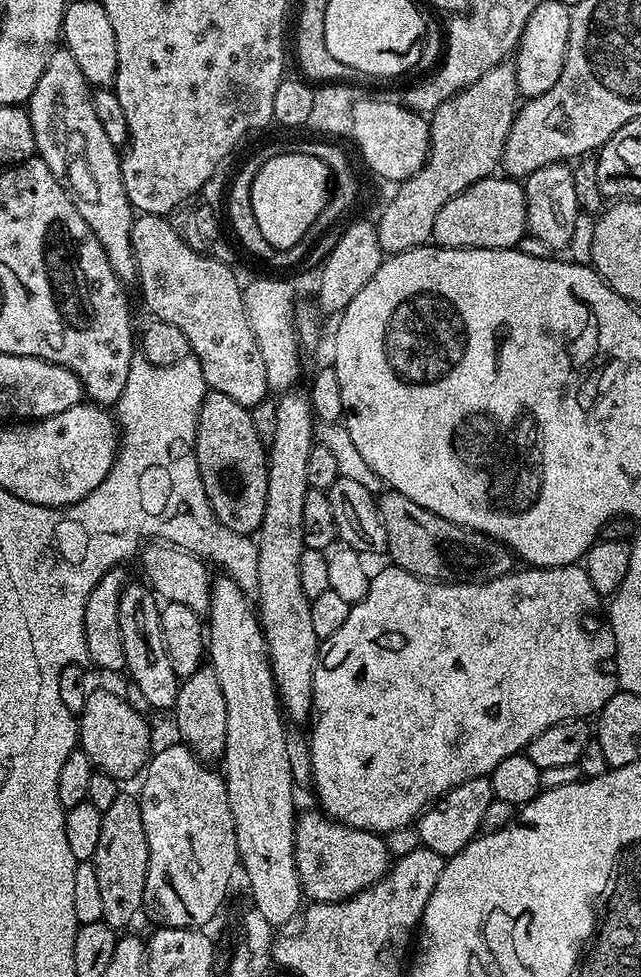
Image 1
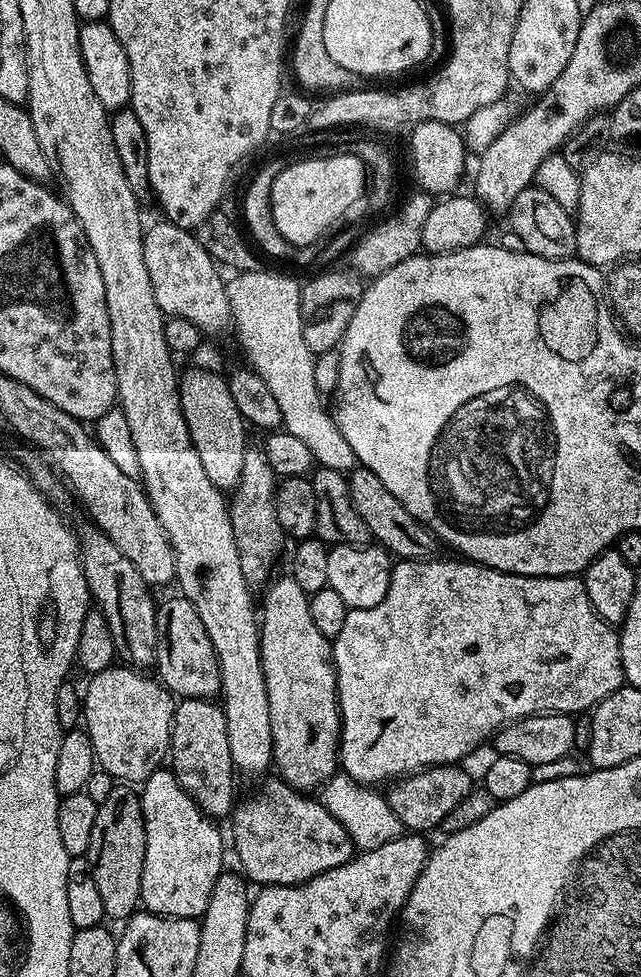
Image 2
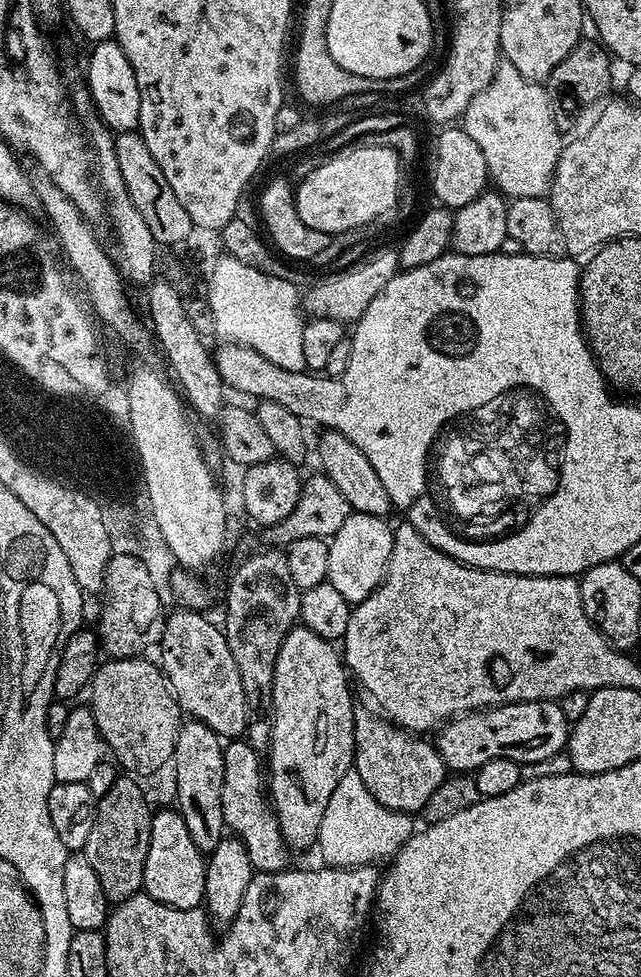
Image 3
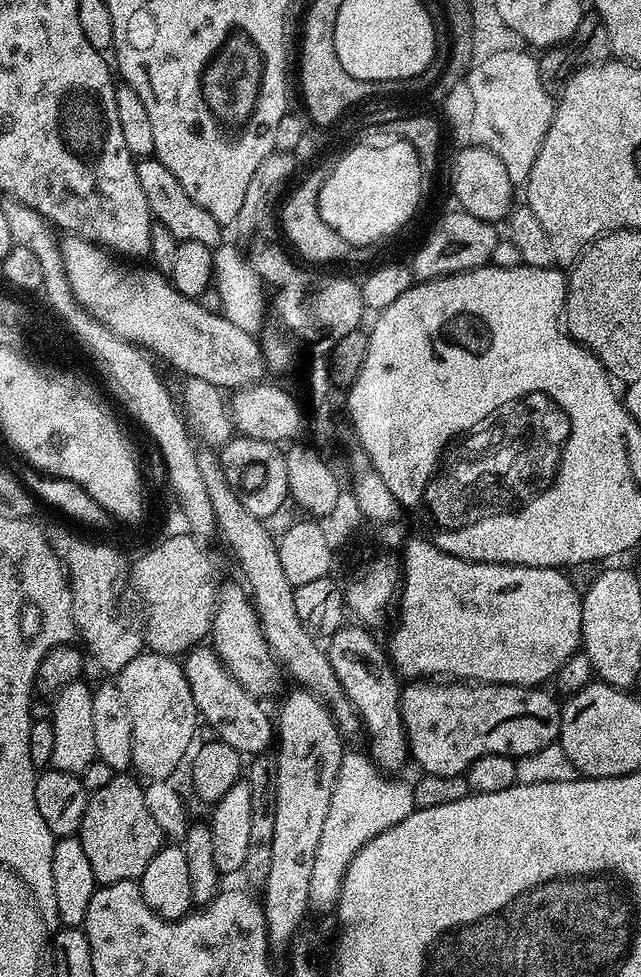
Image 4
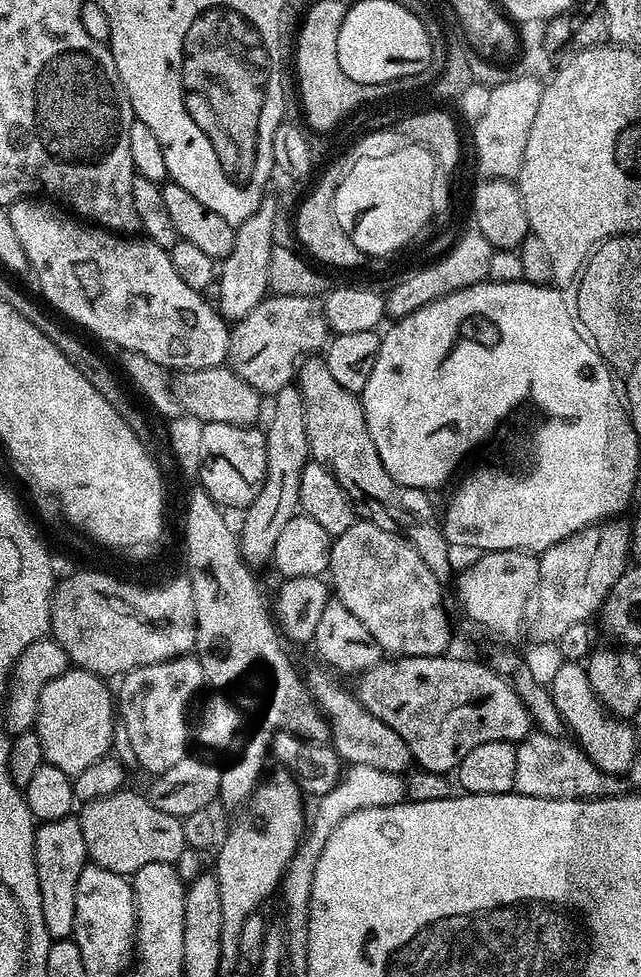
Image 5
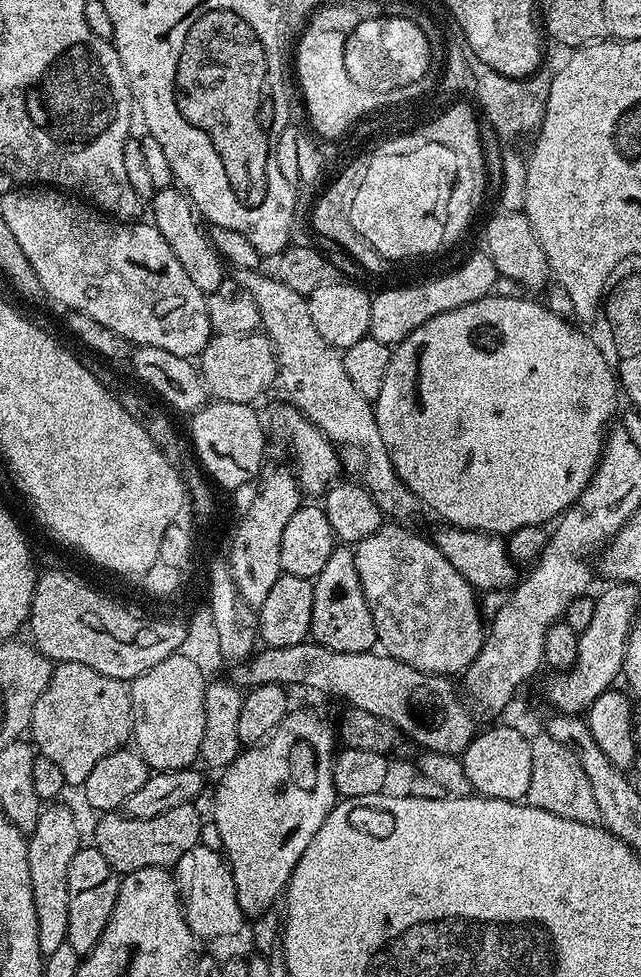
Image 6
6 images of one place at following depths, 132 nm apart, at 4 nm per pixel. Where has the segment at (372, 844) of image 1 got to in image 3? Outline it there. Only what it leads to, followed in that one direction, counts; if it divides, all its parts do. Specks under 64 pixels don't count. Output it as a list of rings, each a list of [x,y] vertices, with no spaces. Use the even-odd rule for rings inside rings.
[[[244,738],[229,739],[224,749],[222,814],[226,821],[227,831],[235,834],[246,845],[246,854],[250,854],[250,862],[256,872],[283,872],[289,867],[288,855],[290,855],[290,849],[282,838],[280,819],[276,816],[275,808],[266,799],[266,776],[262,771],[261,755]]]

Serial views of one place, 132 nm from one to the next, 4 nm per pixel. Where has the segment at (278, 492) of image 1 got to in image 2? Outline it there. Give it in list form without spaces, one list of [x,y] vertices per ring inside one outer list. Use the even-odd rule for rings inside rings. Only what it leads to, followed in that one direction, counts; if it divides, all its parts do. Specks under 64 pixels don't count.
[[[284,574],[284,576],[277,575],[275,579],[271,581],[263,589],[264,593],[264,608],[262,604],[262,611],[259,613],[258,616],[258,623],[260,626],[260,661],[262,662],[262,666],[264,667],[264,681],[266,682],[266,690],[268,691],[268,701],[270,702],[270,730],[272,731],[272,762],[275,768],[275,771],[277,772],[279,779],[284,780],[289,784],[292,788],[297,790],[312,790],[308,788],[313,788],[313,790],[319,789],[324,783],[330,779],[332,779],[333,776],[337,775],[338,772],[338,757],[340,755],[340,703],[336,701],[336,666],[332,662],[332,645],[330,643],[329,637],[324,636],[321,634],[321,632],[318,630],[318,626],[314,626],[314,618],[310,618],[310,606],[308,605],[308,598],[309,593],[304,592],[302,590],[302,586],[298,586],[298,582],[294,582],[294,578],[291,576],[291,574]]]

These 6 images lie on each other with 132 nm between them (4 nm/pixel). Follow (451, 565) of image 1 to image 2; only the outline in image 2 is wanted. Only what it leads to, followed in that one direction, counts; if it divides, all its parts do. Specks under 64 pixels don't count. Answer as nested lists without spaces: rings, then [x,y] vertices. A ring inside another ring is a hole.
[[[357,466],[350,473],[348,485],[354,510],[358,510],[362,522],[366,522],[371,539],[385,552],[401,560],[423,560],[435,553],[432,551],[438,547],[436,537],[426,525],[416,521],[414,514],[410,514],[410,510],[406,510],[406,506],[402,506],[402,502],[398,502],[398,498],[394,498],[390,490],[386,490],[386,486],[382,486],[378,474]]]

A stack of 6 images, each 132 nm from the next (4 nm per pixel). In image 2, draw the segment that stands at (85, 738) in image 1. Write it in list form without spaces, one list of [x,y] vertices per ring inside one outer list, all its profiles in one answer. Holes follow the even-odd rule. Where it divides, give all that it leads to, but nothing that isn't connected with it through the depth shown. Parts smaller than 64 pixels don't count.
[[[113,666],[87,677],[88,689],[82,692],[82,724],[88,733],[96,763],[116,782],[143,782],[169,759],[172,747],[172,715],[177,701],[163,684],[143,676],[132,666]]]

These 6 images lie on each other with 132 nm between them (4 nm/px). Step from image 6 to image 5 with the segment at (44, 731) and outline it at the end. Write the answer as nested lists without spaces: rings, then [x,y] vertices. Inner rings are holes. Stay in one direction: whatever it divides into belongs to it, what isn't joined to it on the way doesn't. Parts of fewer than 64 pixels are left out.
[[[72,666],[58,678],[46,682],[38,698],[38,714],[34,730],[40,735],[42,754],[47,763],[58,766],[58,770],[62,770],[70,777],[75,778],[78,774],[82,774],[82,770],[86,770],[86,766],[94,766],[94,762],[109,755],[111,748],[108,747],[112,744],[112,735],[118,732],[118,712],[114,707],[114,692],[104,684],[107,683],[93,672]]]

